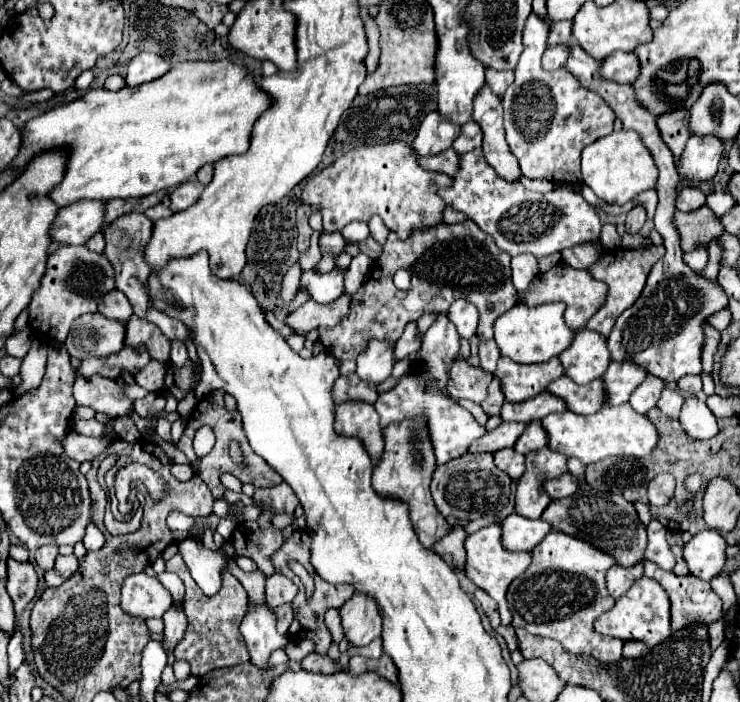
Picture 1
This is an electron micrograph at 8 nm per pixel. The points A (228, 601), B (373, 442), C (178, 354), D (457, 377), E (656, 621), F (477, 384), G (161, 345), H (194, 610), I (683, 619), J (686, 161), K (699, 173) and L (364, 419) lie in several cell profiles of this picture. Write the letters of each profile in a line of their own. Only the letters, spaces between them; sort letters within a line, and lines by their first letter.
A H
B L
C
D F
E
G
I
J K

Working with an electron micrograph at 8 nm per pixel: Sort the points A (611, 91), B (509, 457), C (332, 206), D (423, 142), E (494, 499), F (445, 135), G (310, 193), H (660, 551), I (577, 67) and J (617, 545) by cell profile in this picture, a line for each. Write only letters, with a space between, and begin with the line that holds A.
A I
B
C G
D F
E
H
J

